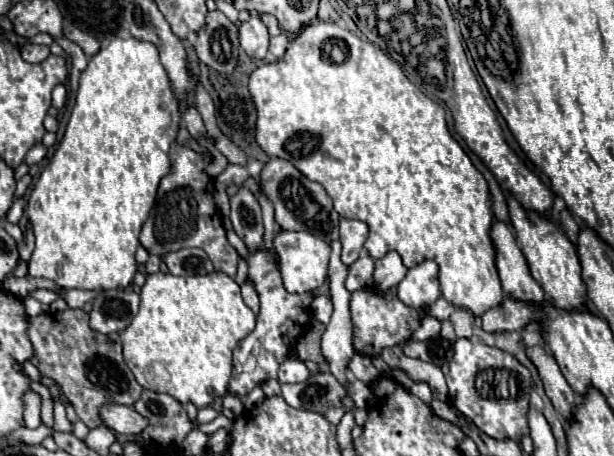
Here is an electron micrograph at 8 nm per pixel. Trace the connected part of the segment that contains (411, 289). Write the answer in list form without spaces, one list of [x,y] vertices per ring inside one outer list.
[[[423,260],[421,264],[409,268],[397,286],[399,300],[415,310],[425,310],[441,296],[437,272],[439,266],[435,260]]]

